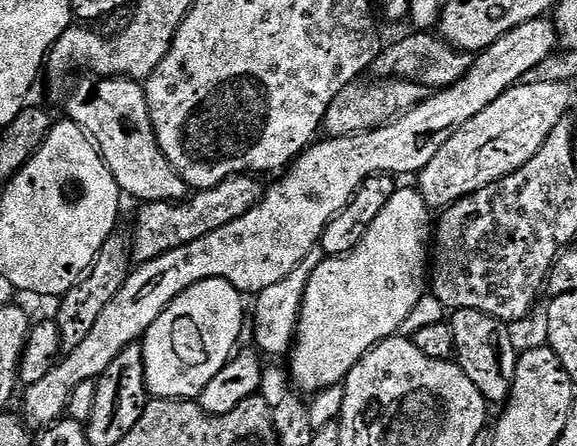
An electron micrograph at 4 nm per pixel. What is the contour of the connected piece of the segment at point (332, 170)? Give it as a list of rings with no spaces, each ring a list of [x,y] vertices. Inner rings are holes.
[[[547,16],[514,27],[514,31],[502,35],[502,39],[483,50],[458,83],[427,96],[418,107],[381,129],[317,140],[287,166],[281,181],[265,188],[263,199],[250,207],[246,215],[234,219],[234,223],[226,223],[226,227],[218,227],[218,231],[210,231],[210,235],[202,235],[202,239],[194,239],[194,243],[186,243],[186,247],[174,247],[174,251],[166,251],[166,255],[158,255],[158,259],[137,264],[129,272],[126,283],[122,283],[122,291],[106,303],[85,341],[74,347],[72,353],[61,356],[50,375],[23,390],[25,422],[32,427],[55,425],[67,414],[74,387],[99,379],[110,363],[114,363],[126,347],[137,344],[158,315],[190,287],[206,279],[222,279],[229,281],[242,295],[258,295],[266,291],[266,287],[274,287],[274,283],[282,283],[282,279],[306,259],[308,252],[319,246],[324,228],[348,206],[366,178],[420,174],[426,163],[442,151],[446,139],[466,127],[478,111],[486,111],[498,95],[521,84],[538,63],[553,56],[557,49],[556,27]]]

